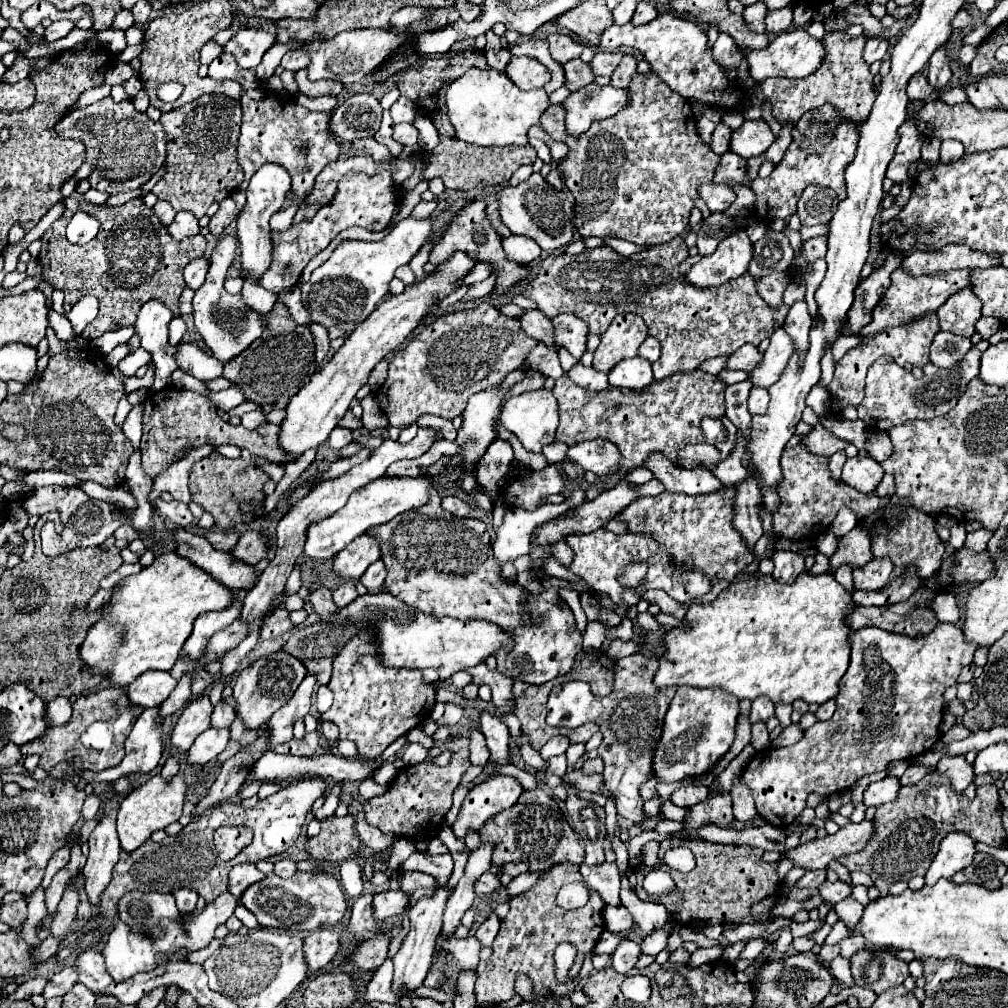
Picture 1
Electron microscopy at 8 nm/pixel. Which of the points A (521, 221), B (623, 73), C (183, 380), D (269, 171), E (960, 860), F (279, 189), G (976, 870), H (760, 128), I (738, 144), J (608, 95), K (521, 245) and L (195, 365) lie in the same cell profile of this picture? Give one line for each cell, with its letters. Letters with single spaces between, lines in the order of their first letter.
A
B
C
D F
E
G
H I
J
K
L

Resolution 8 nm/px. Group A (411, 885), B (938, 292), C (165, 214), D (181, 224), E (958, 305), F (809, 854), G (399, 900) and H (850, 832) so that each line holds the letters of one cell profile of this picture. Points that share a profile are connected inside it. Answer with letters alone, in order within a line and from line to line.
A
B
C
D
E
F H
G

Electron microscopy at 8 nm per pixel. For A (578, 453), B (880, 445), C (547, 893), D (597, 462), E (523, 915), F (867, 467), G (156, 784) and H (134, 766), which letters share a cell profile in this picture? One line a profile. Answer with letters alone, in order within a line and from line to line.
A D
B
C E
F
G
H

